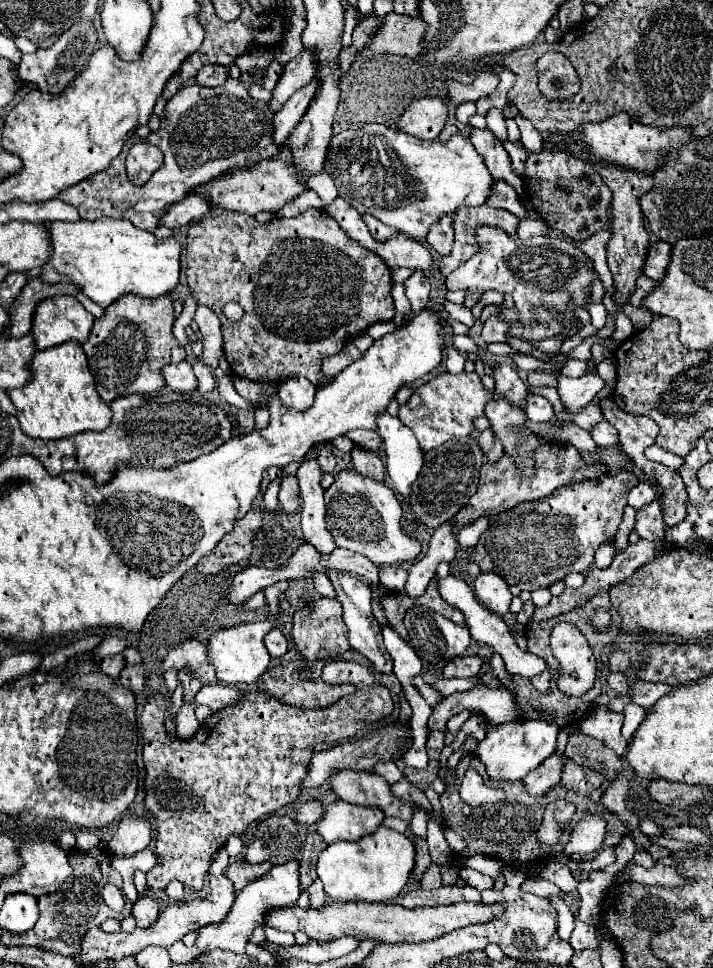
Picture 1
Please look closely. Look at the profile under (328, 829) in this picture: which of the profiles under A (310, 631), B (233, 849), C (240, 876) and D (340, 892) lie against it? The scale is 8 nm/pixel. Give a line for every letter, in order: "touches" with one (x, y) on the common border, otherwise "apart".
A: apart
B: apart
C: apart
D: touches (357, 839)

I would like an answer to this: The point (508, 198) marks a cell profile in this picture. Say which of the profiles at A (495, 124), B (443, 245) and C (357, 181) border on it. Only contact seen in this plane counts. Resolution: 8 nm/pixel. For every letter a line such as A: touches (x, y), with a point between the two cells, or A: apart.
A: apart
B: apart
C: touches (490, 192)

